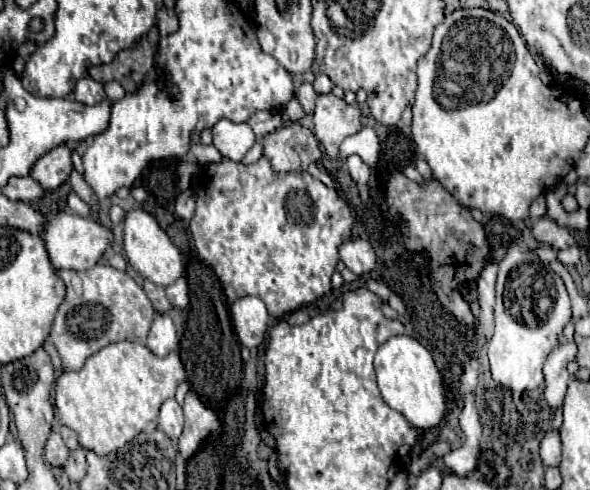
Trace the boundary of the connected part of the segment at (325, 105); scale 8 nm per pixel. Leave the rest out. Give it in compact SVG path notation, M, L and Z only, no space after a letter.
M334 93L318 95L314 109L314 135L322 141L328 157L338 159L342 141L358 133L362 127L360 107L348 105Z

